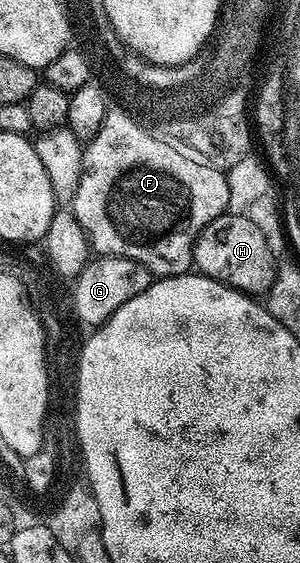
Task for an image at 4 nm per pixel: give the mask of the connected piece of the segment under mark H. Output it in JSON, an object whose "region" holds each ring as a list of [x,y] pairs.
{"region":[[[226,213],[211,221],[199,233],[192,261],[196,271],[207,278],[217,279],[235,290],[257,296],[266,293],[275,279],[275,256],[269,243],[268,237],[248,215]]]}

